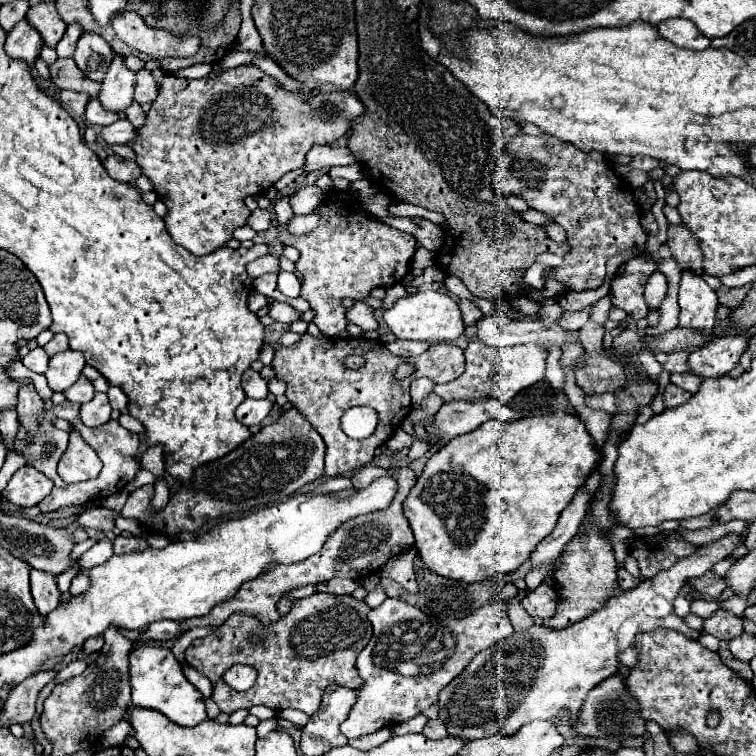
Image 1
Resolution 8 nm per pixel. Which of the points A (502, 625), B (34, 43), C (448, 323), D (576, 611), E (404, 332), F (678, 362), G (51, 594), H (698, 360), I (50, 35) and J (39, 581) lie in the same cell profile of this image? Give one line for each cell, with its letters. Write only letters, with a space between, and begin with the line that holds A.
A
B
C E
D
F
G J
H
I

